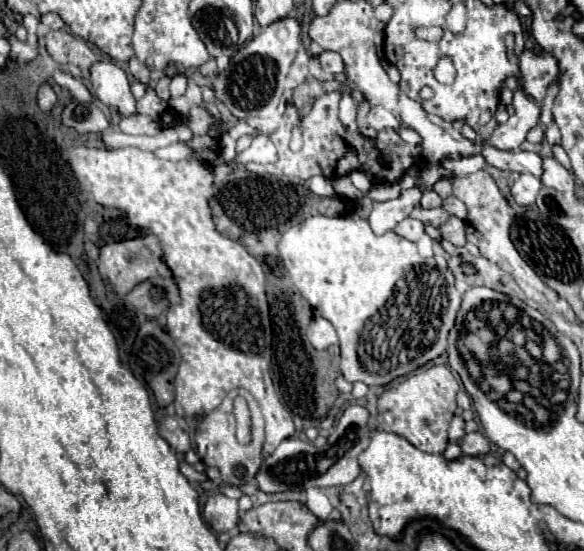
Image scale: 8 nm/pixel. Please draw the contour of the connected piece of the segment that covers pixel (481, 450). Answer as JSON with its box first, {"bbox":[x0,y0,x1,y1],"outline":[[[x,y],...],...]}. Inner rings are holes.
{"bbox":[462,432,490,456],"outline":[[[470,432],[462,440],[462,452],[470,456],[484,456],[490,452],[490,444],[482,432]]]}

